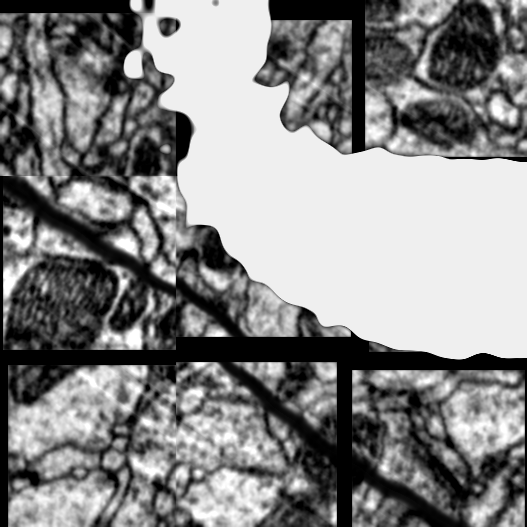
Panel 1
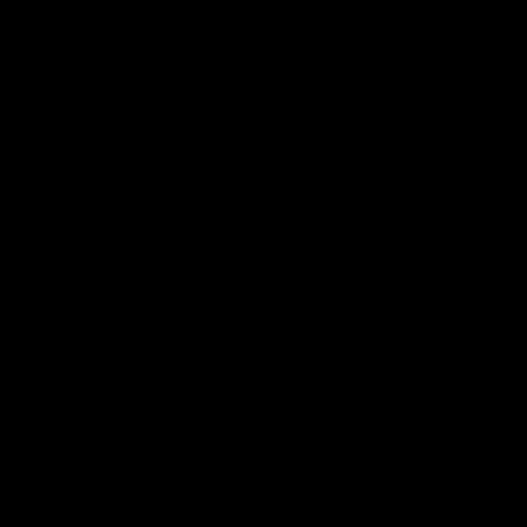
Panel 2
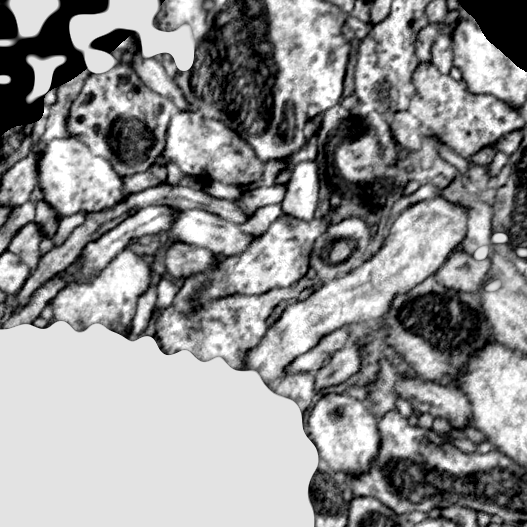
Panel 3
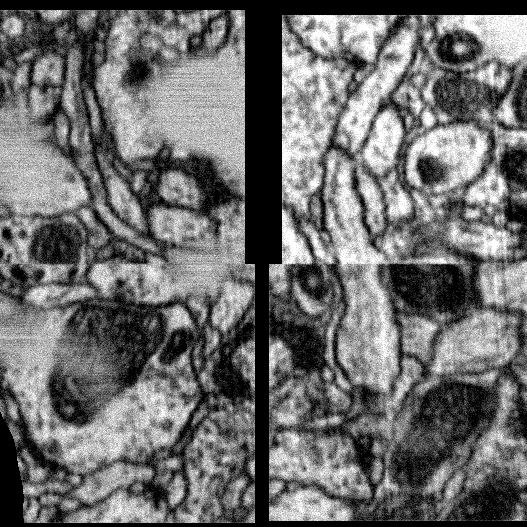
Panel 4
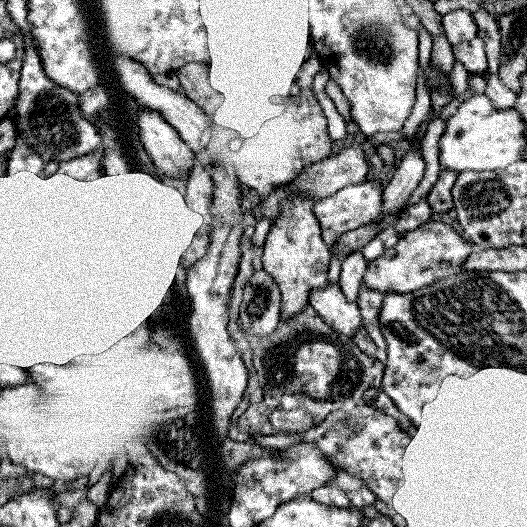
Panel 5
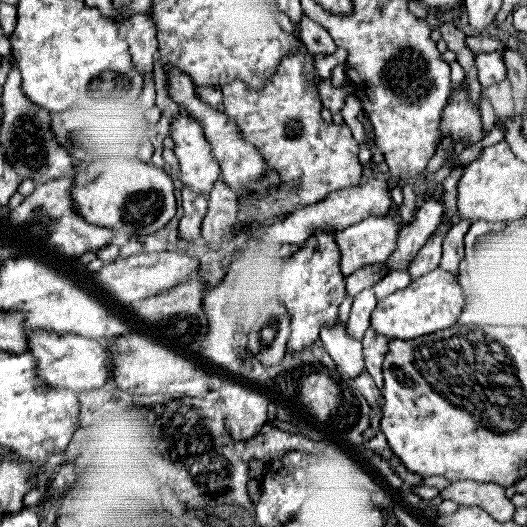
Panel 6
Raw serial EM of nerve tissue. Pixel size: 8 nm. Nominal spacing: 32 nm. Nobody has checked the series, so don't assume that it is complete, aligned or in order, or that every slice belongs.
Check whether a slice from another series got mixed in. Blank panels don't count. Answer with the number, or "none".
none

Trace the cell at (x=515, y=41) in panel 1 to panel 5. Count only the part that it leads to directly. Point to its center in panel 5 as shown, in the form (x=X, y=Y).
(x=5, y=134)

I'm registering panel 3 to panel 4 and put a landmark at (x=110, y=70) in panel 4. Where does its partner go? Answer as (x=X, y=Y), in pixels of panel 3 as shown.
(x=60, y=310)

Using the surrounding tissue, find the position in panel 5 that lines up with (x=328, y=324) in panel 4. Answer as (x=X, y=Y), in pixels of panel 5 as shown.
(x=250, y=343)

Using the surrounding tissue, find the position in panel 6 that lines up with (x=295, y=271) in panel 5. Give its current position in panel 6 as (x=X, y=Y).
(x=311, y=297)

